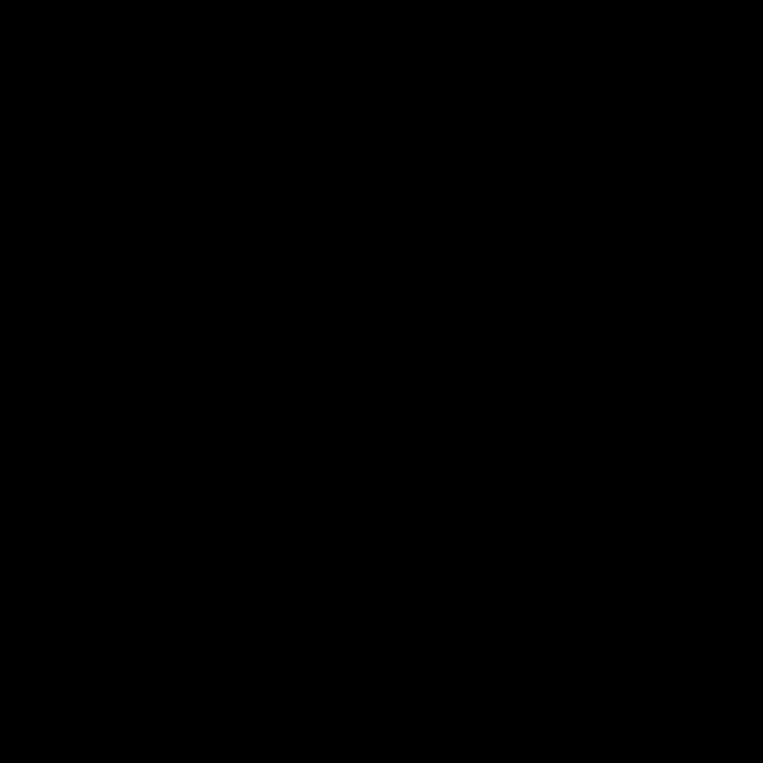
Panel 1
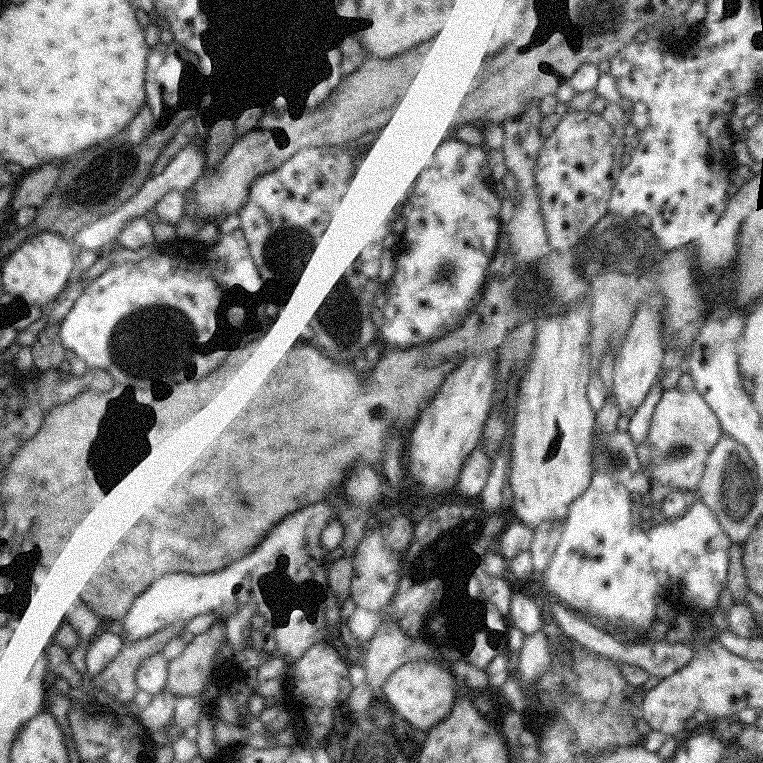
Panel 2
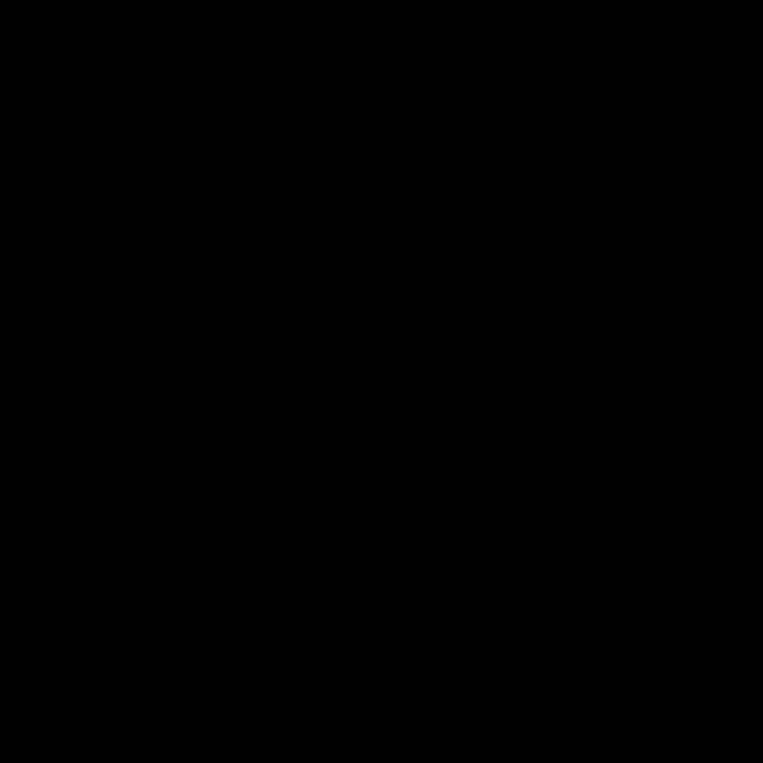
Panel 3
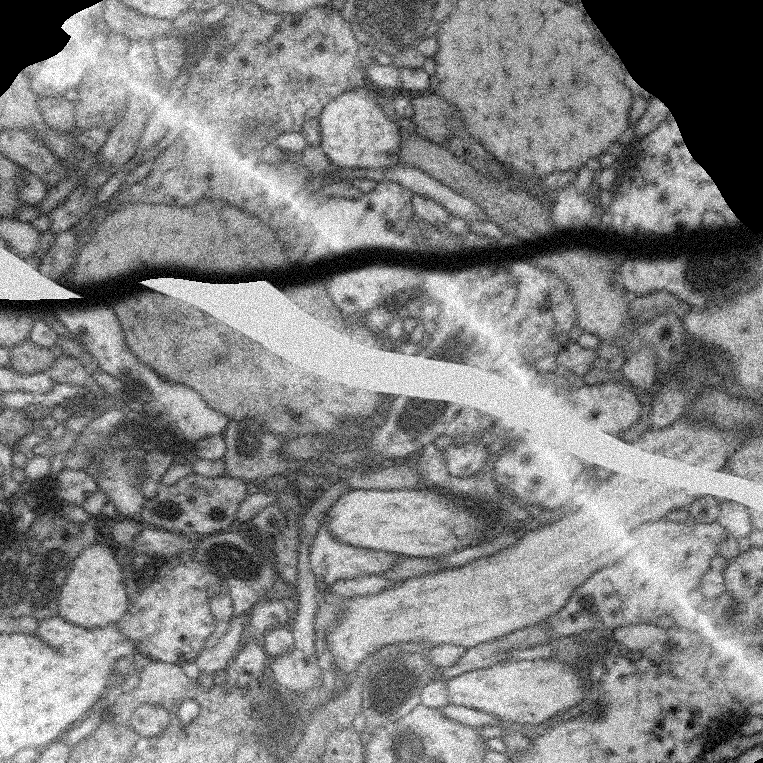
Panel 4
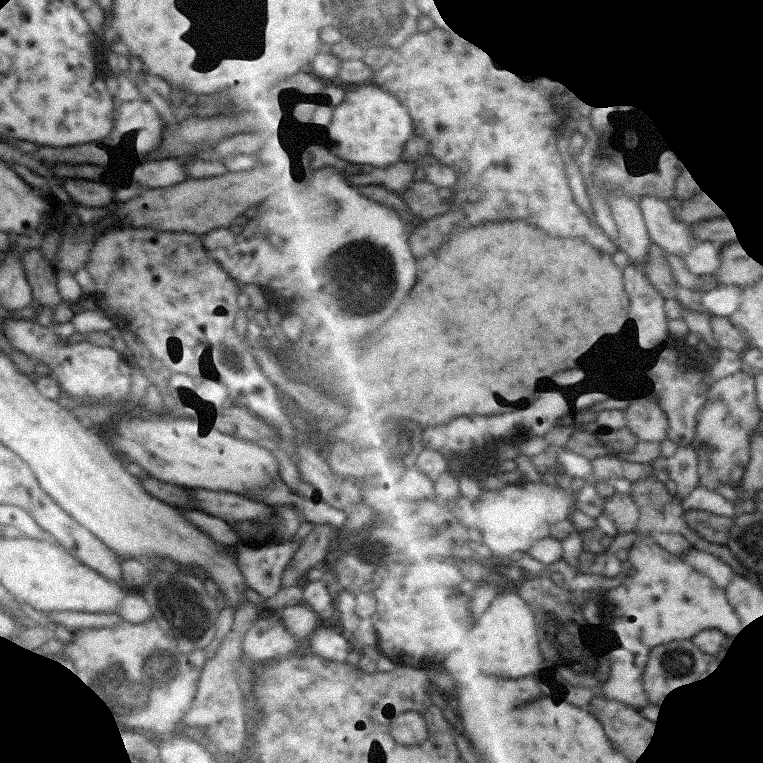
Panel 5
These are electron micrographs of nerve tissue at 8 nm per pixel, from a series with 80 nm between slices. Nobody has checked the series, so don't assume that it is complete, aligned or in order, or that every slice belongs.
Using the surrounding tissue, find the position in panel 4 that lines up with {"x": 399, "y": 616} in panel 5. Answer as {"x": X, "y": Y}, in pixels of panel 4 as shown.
{"x": 188, "y": 614}

